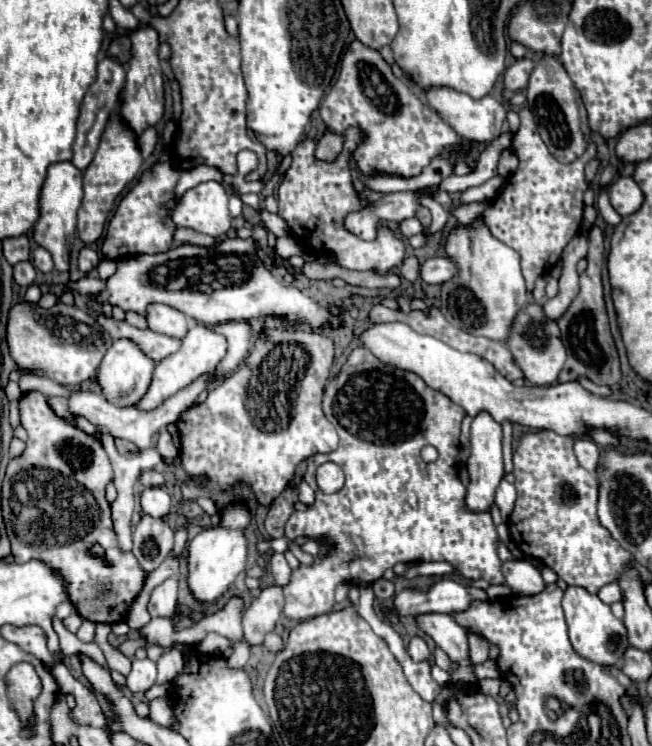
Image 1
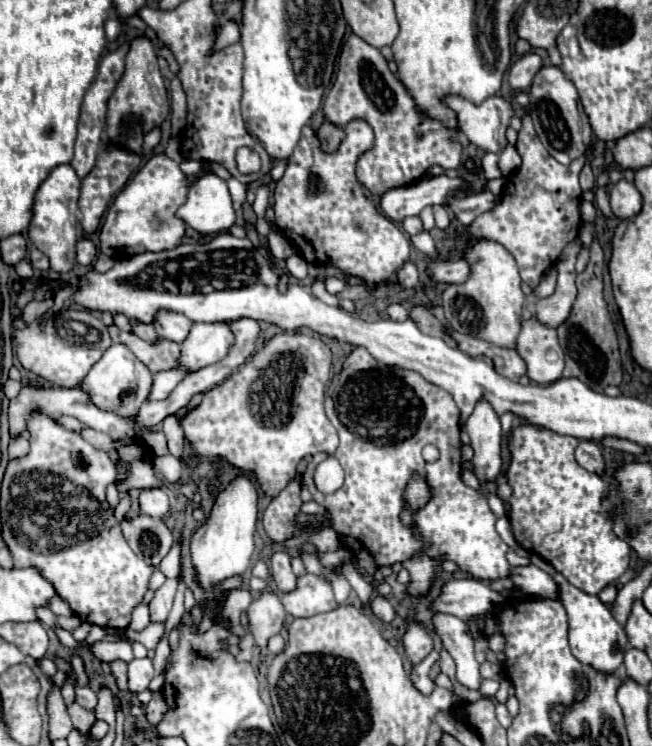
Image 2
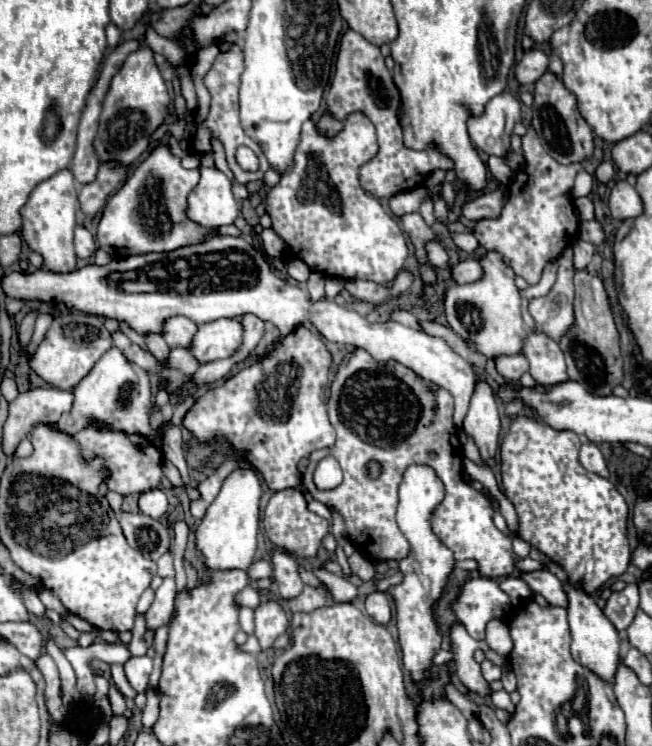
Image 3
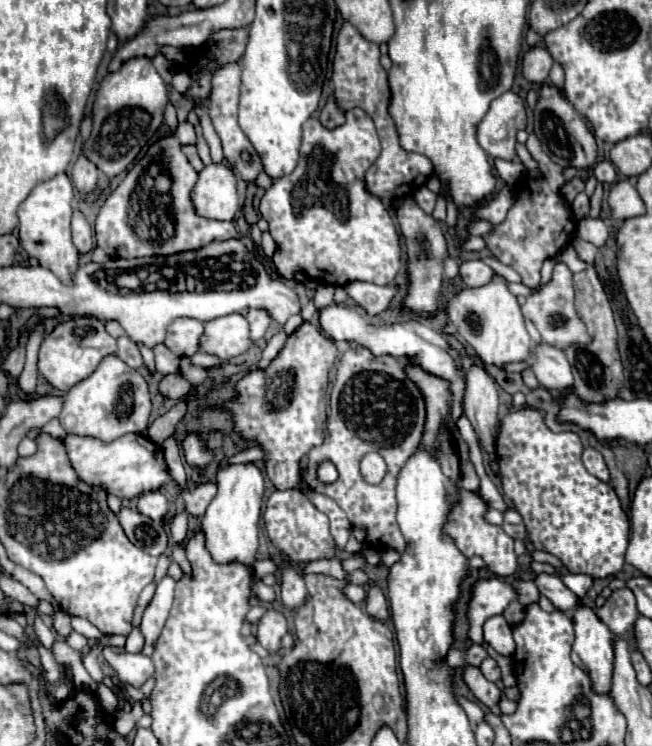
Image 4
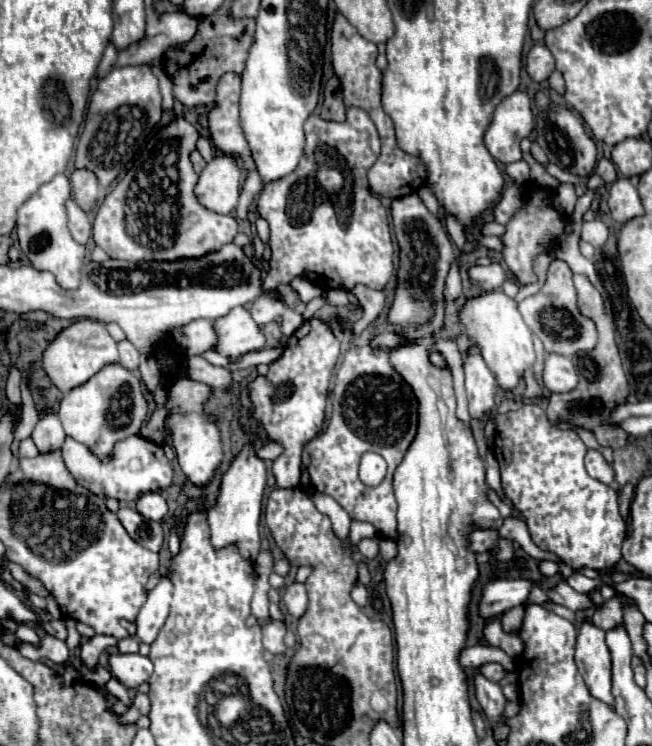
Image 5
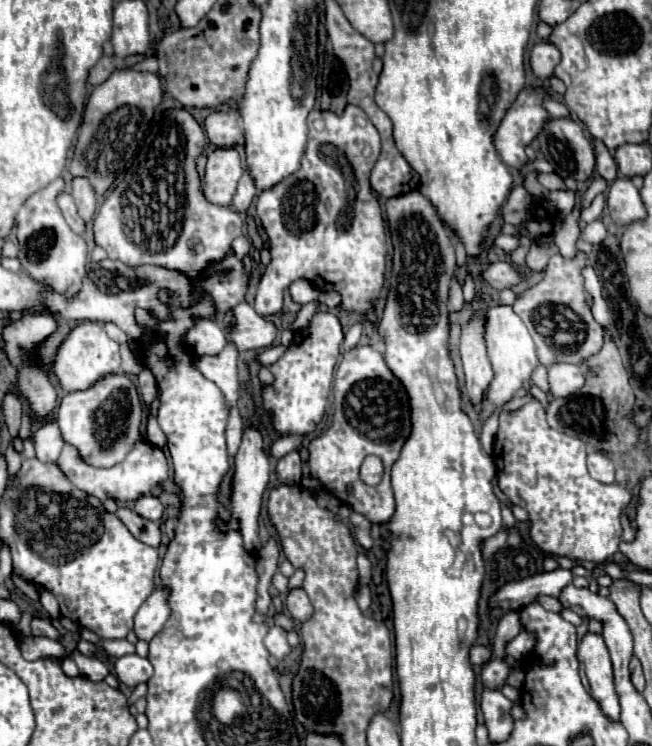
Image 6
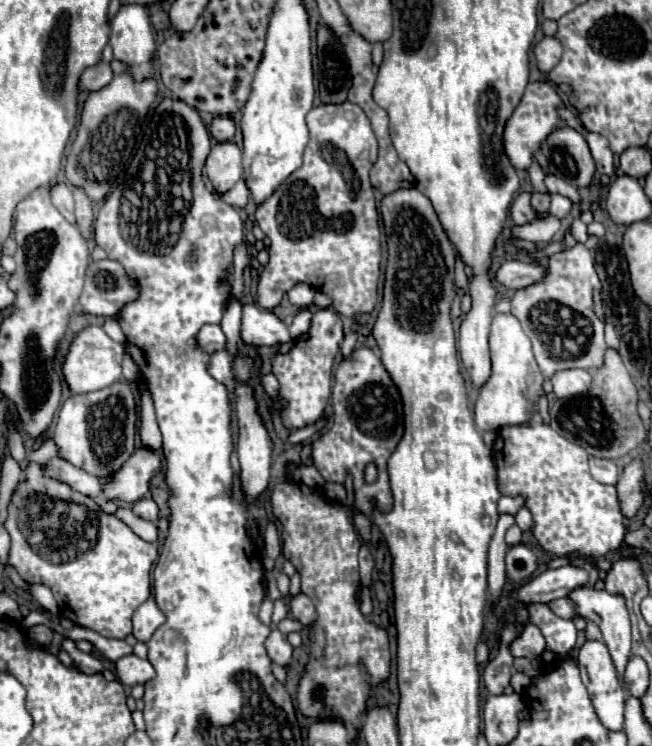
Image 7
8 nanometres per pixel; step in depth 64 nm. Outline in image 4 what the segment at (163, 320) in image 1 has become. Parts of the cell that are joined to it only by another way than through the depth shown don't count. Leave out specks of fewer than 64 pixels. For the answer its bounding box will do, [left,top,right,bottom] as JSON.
[166,320,204,356]

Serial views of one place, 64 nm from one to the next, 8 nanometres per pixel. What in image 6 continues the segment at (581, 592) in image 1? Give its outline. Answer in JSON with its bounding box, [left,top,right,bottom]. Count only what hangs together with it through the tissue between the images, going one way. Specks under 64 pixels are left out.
[578,634,620,722]

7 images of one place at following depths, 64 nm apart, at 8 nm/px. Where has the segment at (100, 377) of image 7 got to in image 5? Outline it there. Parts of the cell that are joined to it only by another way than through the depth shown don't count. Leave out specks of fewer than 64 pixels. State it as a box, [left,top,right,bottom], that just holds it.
[44,320,118,392]

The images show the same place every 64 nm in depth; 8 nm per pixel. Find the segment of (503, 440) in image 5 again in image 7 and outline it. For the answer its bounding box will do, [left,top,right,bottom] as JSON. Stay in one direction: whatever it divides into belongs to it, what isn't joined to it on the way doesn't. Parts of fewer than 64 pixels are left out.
[492,410,624,558]

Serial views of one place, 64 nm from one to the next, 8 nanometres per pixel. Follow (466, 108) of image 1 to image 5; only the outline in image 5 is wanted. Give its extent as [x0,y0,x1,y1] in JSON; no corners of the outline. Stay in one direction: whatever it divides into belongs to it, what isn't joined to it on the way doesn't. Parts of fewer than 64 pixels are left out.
[484,92,534,164]

